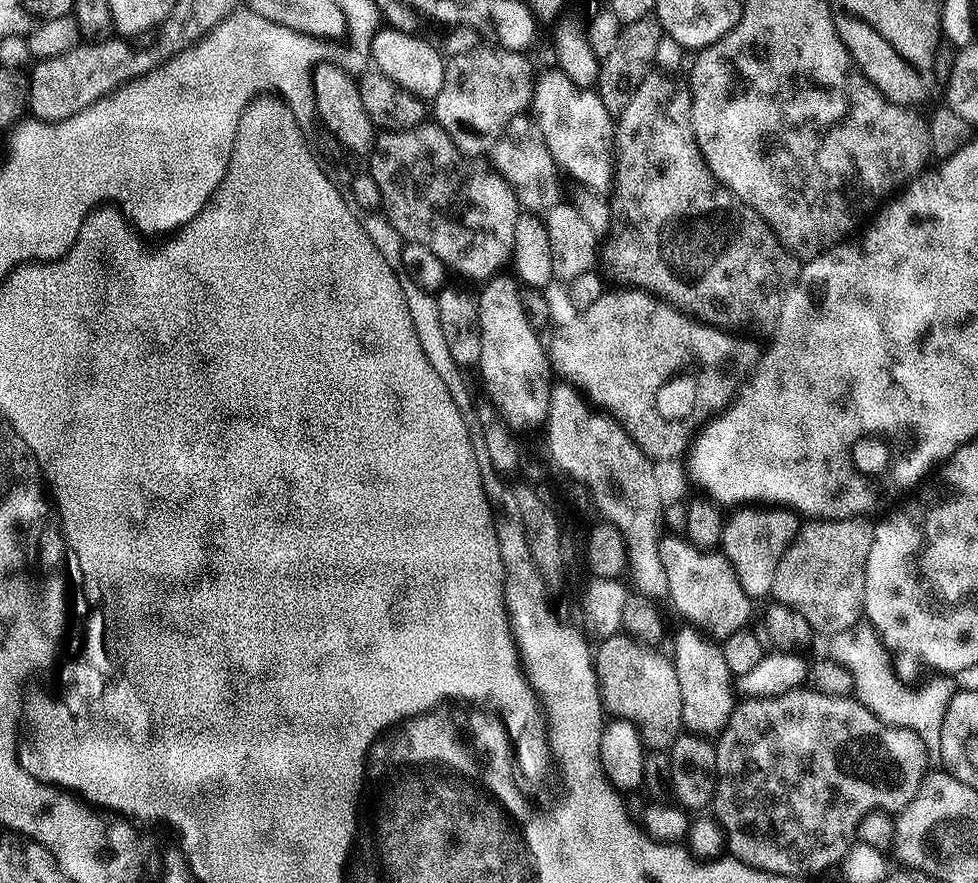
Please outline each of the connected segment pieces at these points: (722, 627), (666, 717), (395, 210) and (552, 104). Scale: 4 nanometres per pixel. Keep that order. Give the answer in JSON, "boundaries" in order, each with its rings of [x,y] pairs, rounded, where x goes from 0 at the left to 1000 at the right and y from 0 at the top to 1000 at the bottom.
{"boundaries":[[[[679,605],[673,614],[673,632],[677,634],[677,646],[683,656],[682,678],[687,680],[707,710],[715,711],[733,727],[766,710],[770,676],[759,668],[759,659],[755,659],[751,641],[746,641],[739,624],[715,621],[695,605]]],[[[631,718],[615,724],[607,734],[609,767],[613,778],[613,793],[618,796],[619,807],[631,815],[647,820],[656,836],[660,848],[682,849],[697,831],[697,781],[693,778],[693,763],[686,746],[670,733],[654,729],[641,718]]],[[[435,138],[410,149],[390,148],[374,185],[375,198],[387,206],[387,215],[391,220],[391,243],[414,274],[444,283],[444,288],[448,288],[461,307],[463,304],[488,319],[502,317],[514,305],[511,304],[514,299],[516,302],[520,298],[526,279],[526,256],[530,256],[530,247],[534,243],[526,215],[502,185],[480,179],[470,172],[460,152],[456,152],[449,140]]],[[[553,80],[548,88],[542,127],[546,133],[548,146],[554,152],[558,165],[574,191],[580,198],[582,195],[594,208],[592,212],[596,216],[605,217],[612,224],[621,223],[627,216],[630,203],[630,142],[620,120],[616,120],[612,104],[587,97],[587,93],[583,93],[583,88],[579,88],[575,80]]]]}

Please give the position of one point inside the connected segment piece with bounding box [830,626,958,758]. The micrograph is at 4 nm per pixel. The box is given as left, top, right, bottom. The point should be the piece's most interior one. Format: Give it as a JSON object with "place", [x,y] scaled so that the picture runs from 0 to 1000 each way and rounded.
{"place":[878,735]}

